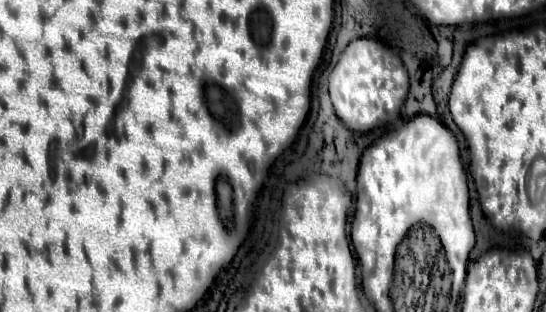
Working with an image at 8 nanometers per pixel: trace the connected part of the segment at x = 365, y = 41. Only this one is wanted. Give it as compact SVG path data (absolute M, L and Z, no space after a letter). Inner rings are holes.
M358 37L348 43L328 81L336 115L348 129L360 133L384 123L394 123L408 93L408 71L400 57L370 37Z

